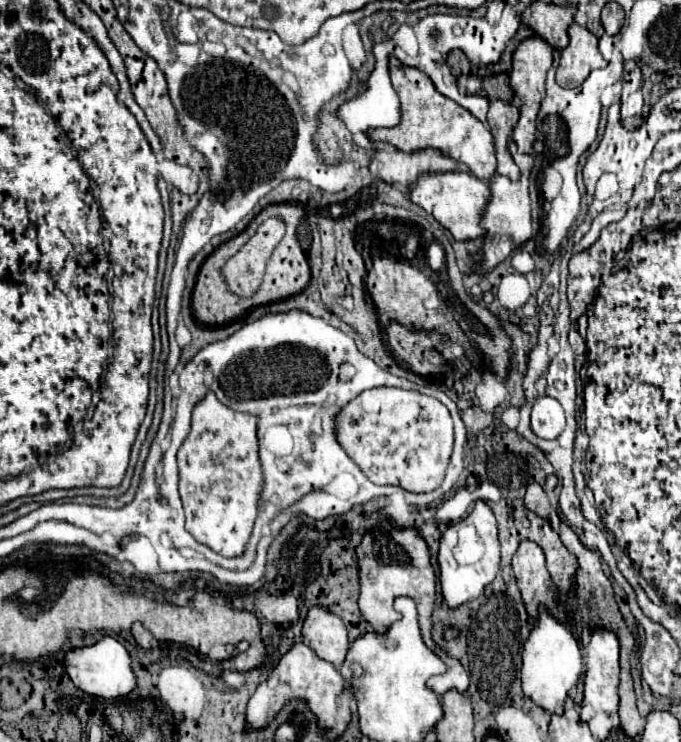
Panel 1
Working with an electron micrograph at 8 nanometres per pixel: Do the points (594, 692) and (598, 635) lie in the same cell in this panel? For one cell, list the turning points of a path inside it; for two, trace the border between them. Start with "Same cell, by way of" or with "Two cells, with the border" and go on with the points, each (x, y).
Same cell, by way of (597, 664)

